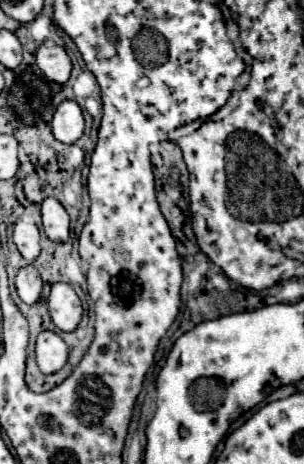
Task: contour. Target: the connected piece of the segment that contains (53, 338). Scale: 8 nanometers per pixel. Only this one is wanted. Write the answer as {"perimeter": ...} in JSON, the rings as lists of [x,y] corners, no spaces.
{"perimeter":[[[40,332],[36,340],[36,358],[44,374],[54,374],[68,362],[68,346],[56,332]]]}

